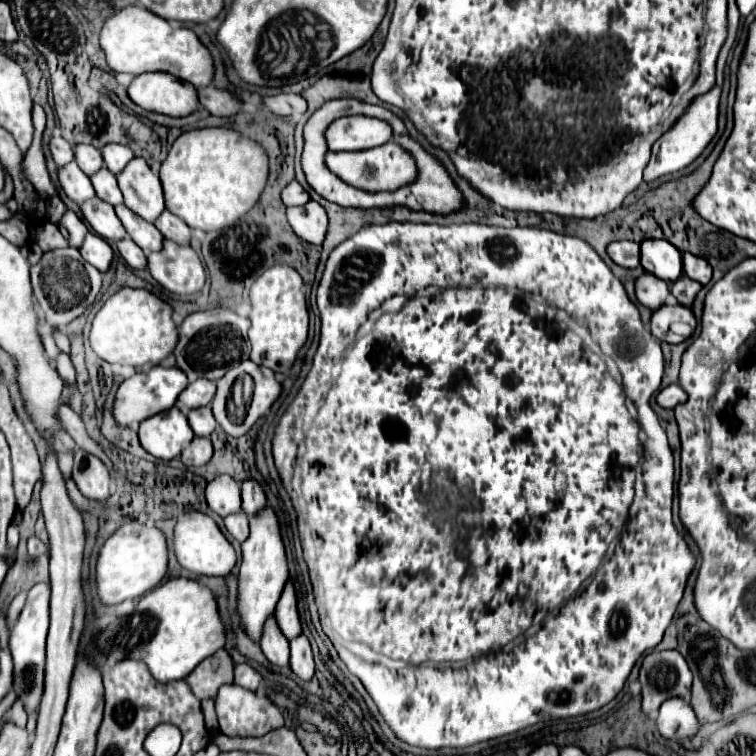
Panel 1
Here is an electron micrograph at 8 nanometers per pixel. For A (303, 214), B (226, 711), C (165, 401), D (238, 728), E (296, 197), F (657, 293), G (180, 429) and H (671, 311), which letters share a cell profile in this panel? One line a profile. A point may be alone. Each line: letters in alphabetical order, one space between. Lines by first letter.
A
B D
C
E
F
G
H

